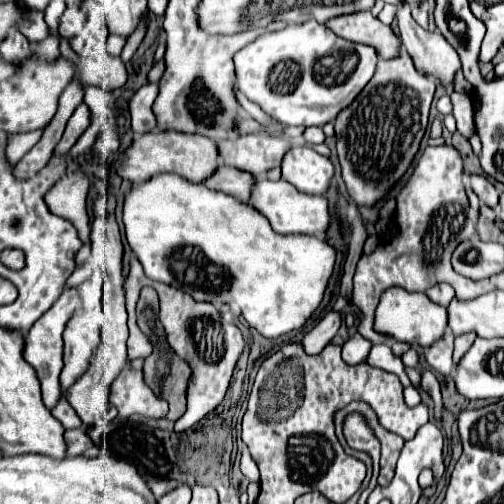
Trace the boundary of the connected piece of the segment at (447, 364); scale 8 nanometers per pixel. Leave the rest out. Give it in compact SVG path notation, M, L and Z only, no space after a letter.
M446 330L444 338L440 338L440 342L434 342L432 346L428 346L424 352L424 360L426 360L428 368L448 376L454 366L452 350L454 350L454 334L450 330Z

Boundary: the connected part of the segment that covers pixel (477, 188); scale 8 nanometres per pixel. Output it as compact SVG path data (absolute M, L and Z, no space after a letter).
M472 174L470 176L470 184L472 184L472 190L476 192L476 196L488 204L490 208L494 208L498 204L498 192L496 188L484 178L484 176L478 176L478 174Z

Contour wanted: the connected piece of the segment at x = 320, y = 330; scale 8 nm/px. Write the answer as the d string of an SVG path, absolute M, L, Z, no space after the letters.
M328 312L304 338L302 338L302 346L306 354L320 354L320 350L324 350L326 344L330 344L330 340L334 338L334 334L340 328L340 314L338 312Z

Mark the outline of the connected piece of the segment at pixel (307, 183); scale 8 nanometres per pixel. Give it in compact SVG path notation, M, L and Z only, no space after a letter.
M298 144L284 154L280 170L282 178L304 194L324 194L334 174L334 166L326 156Z

